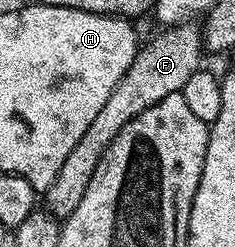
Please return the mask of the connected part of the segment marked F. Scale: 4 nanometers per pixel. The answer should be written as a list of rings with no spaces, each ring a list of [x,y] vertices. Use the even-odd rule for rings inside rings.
[[[189,21],[171,26],[162,31],[163,35],[155,34],[147,47],[146,44],[139,46],[137,57],[132,61],[132,65],[128,65],[128,73],[120,77],[116,89],[112,89],[112,97],[108,97],[104,109],[100,109],[100,114],[92,120],[92,125],[88,125],[76,149],[68,153],[64,165],[60,165],[60,173],[56,173],[56,181],[52,181],[50,188],[44,192],[45,210],[55,219],[64,221],[70,216],[72,209],[80,205],[84,189],[88,189],[88,181],[92,181],[92,173],[96,173],[100,157],[104,157],[108,145],[116,141],[116,133],[120,133],[120,129],[124,129],[128,121],[140,117],[144,109],[152,109],[156,101],[164,101],[164,97],[179,94],[184,81],[188,81],[188,77],[192,77],[192,73],[196,73],[203,66],[202,32],[197,26],[193,27],[194,25]]]

